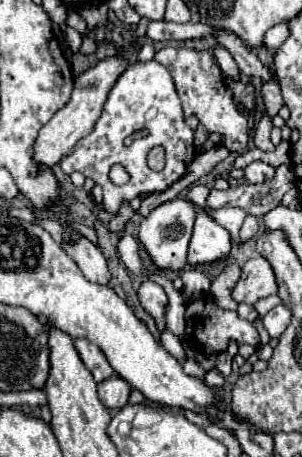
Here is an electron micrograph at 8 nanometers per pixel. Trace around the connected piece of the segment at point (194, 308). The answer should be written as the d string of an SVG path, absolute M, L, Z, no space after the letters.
M210 297L194 299L186 307L186 333L192 337L198 327L198 343L206 347L206 355L222 353L230 341L238 345L260 345L258 331L246 319L240 319L236 311L220 309Z

